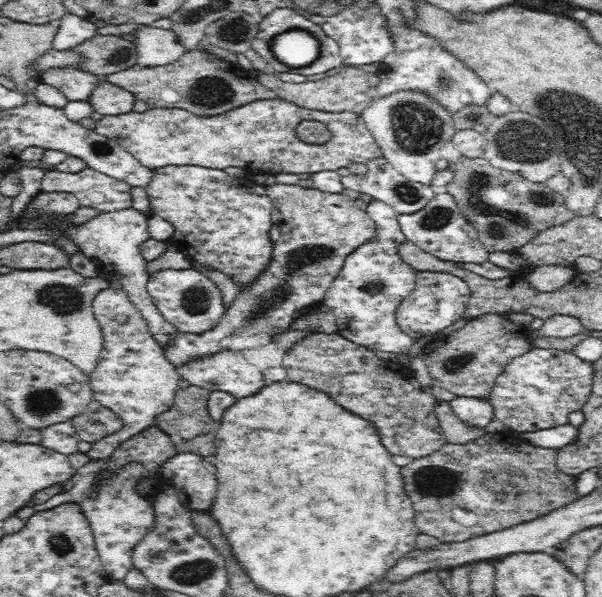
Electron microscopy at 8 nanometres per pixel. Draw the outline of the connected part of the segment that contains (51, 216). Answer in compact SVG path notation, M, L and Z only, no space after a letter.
M41 192L28 204L25 211L17 217L17 220L22 220L26 225L36 223L40 225L36 231L48 231L50 235L56 238L51 238L50 245L54 245L60 249L66 257L73 257L77 253L81 253L79 244L67 236L67 229L78 226L73 222L63 222L69 214L75 213L82 205L79 199L73 193L44 193Z

